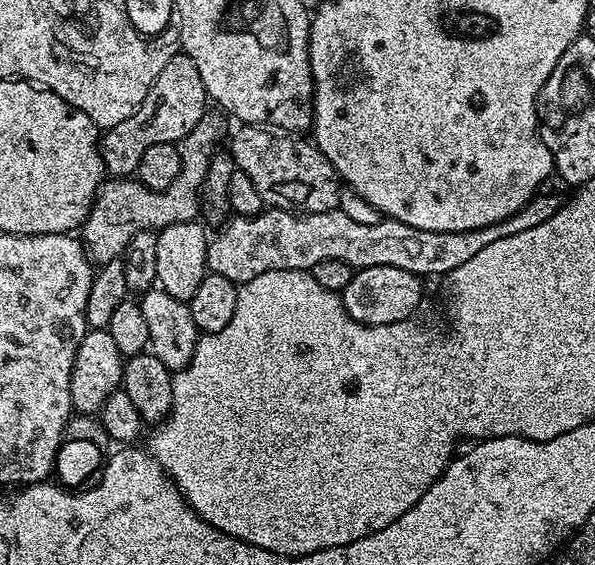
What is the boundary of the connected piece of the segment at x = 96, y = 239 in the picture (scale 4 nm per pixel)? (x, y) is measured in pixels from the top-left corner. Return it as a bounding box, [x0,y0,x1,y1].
[80,112,228,264]

